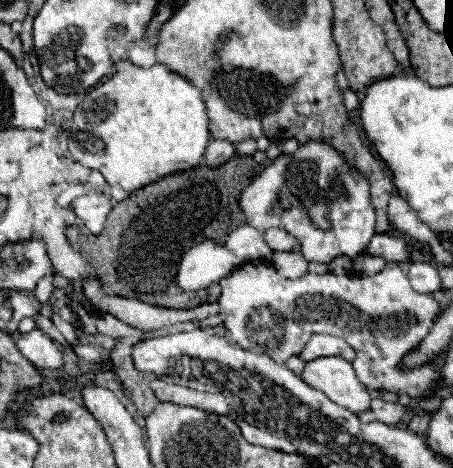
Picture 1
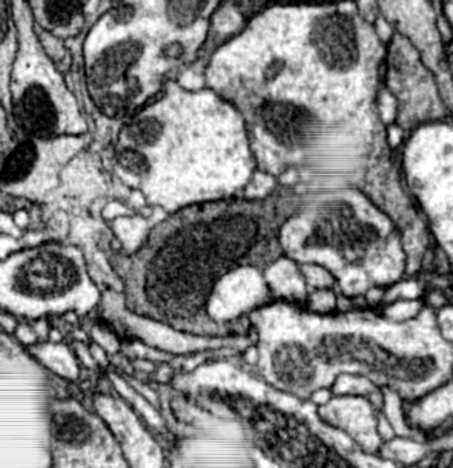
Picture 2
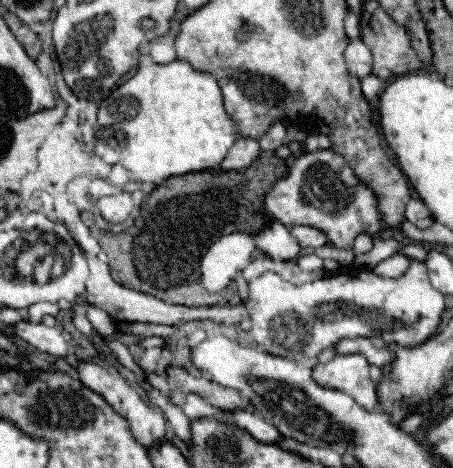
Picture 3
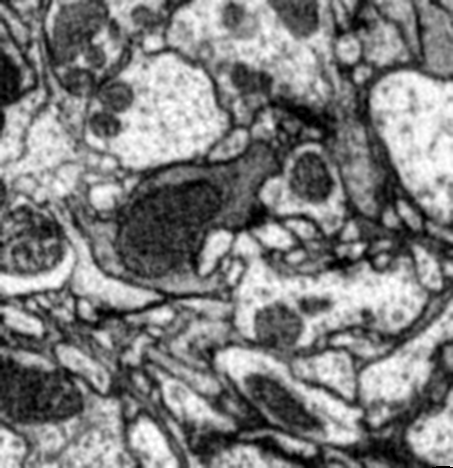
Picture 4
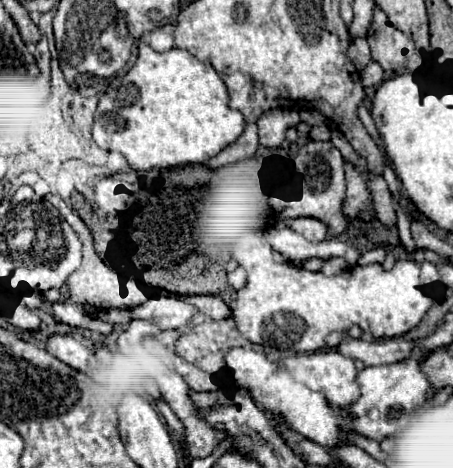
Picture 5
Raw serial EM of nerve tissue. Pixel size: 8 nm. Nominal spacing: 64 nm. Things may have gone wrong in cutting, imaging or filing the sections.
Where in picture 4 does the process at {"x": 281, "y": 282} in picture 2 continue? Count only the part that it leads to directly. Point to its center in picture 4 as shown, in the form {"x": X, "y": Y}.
{"x": 270, "y": 232}

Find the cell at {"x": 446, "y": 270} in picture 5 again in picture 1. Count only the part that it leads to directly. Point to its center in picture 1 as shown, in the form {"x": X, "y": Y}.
{"x": 450, "y": 277}

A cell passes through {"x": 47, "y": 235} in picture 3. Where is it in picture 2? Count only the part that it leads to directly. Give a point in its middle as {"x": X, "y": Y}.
{"x": 26, "y": 285}

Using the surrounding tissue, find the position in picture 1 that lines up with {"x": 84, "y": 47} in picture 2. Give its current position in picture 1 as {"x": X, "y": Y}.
{"x": 31, "y": 31}

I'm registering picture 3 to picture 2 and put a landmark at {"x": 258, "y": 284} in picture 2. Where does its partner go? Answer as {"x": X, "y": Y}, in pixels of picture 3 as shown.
{"x": 247, "y": 252}

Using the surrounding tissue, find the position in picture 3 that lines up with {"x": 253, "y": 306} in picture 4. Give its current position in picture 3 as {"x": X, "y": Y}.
{"x": 266, "y": 314}

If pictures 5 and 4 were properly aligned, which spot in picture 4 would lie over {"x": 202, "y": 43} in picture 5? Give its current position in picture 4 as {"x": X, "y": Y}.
{"x": 192, "y": 42}

